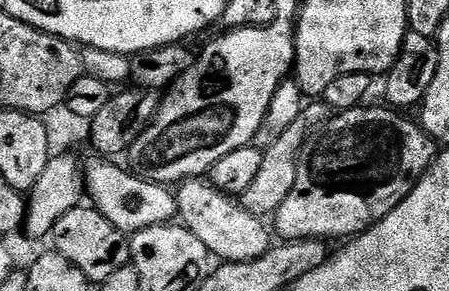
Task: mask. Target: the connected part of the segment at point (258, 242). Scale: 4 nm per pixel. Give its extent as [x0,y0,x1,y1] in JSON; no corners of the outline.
[175,180,274,263]

